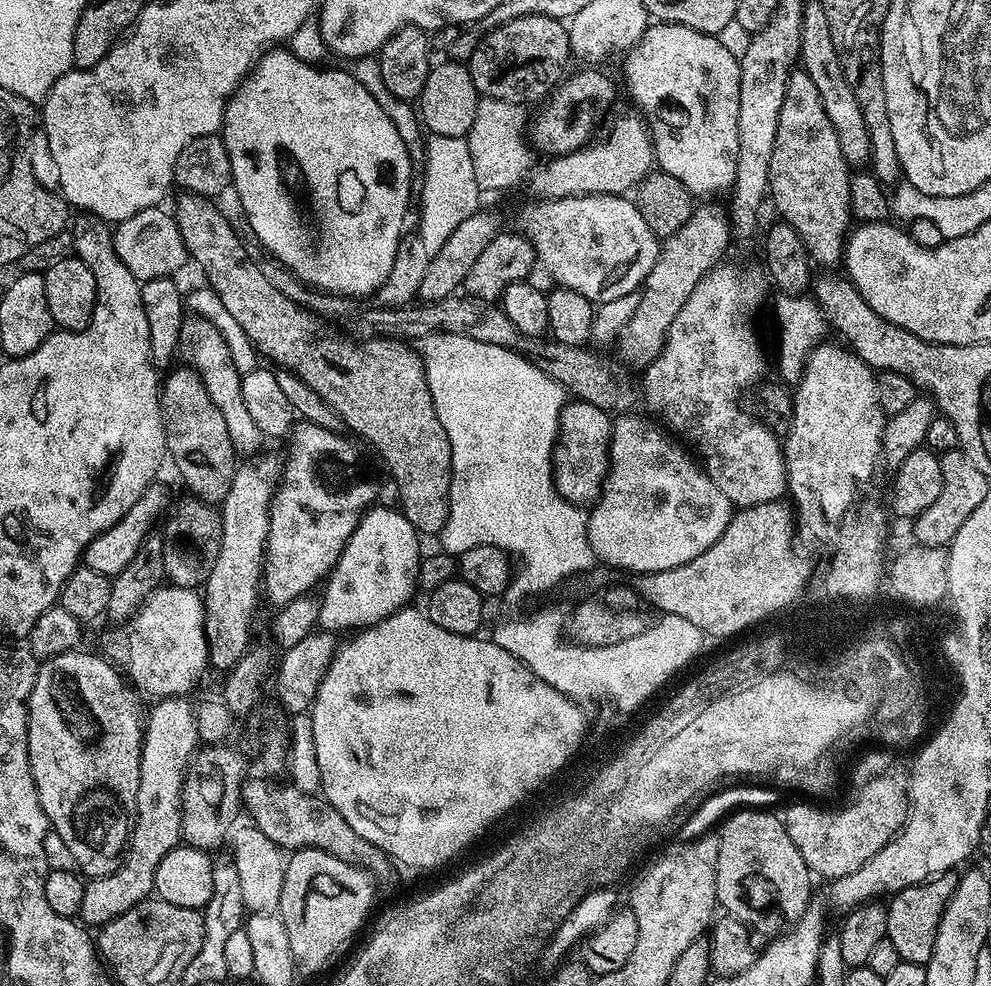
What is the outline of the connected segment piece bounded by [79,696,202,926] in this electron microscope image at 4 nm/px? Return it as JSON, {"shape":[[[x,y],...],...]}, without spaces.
{"shape":[[[165,696],[153,704],[156,705],[152,713],[146,716],[144,745],[140,748],[140,781],[132,837],[128,839],[128,847],[114,871],[108,876],[98,876],[85,883],[79,919],[88,926],[106,925],[126,914],[126,910],[149,899],[156,887],[158,865],[162,858],[182,844],[181,796],[190,772],[188,763],[192,755],[197,755],[202,744],[197,709],[192,708],[191,702],[184,696]]]}

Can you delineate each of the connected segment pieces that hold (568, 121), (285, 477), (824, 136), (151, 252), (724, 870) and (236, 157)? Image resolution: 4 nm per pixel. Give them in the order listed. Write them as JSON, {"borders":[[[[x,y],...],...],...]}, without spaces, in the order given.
{"borders":[[[[599,67],[581,68],[581,72],[573,71],[552,89],[539,105],[540,113],[530,120],[530,144],[533,149],[548,152],[544,154],[565,156],[567,152],[583,148],[597,135],[596,127],[612,104],[612,84],[599,72]]],[[[304,422],[299,426],[301,428],[297,427],[290,436],[292,445],[288,448],[288,460],[286,456],[282,464],[282,475],[276,486],[276,494],[272,497],[272,517],[268,523],[262,592],[275,606],[286,605],[309,593],[316,583],[319,585],[331,573],[350,534],[354,534],[358,522],[374,500],[374,484],[368,481],[360,465],[360,452],[356,449],[355,439],[317,424]]],[[[793,70],[788,75],[786,96],[782,102],[782,110],[778,114],[778,134],[774,134],[774,155],[770,157],[768,195],[770,204],[776,207],[776,212],[780,215],[777,217],[783,223],[794,226],[794,230],[798,230],[798,238],[802,238],[809,257],[817,265],[839,265],[844,255],[846,237],[852,220],[849,175],[850,166],[842,158],[838,134],[834,134],[834,126],[830,126],[830,118],[826,118],[822,97],[818,95],[810,74],[806,74],[803,70]]],[[[160,206],[147,208],[134,214],[134,218],[119,221],[112,234],[112,245],[122,266],[126,266],[126,270],[130,270],[130,274],[141,282],[163,276],[175,277],[176,271],[190,260],[175,215],[168,213],[167,216],[162,209]]],[[[742,807],[732,812],[719,825],[716,902],[728,914],[736,914],[740,903],[749,904],[752,908],[760,908],[763,904],[768,904],[769,910],[774,915],[785,916],[788,922],[795,922],[809,907],[808,899],[812,896],[813,877],[808,871],[806,862],[802,862],[802,854],[798,854],[798,848],[794,846],[794,842],[790,842],[790,834],[786,834],[783,819],[772,812],[774,811],[761,810],[759,807]]],[[[272,50],[269,51],[261,59],[260,63],[257,64],[256,67],[253,68],[252,71],[244,77],[240,87],[236,90],[236,95],[228,101],[228,109],[226,109],[224,112],[224,127],[222,129],[222,139],[224,145],[226,146],[226,150],[230,154],[230,166],[232,167],[232,184],[234,185],[234,189],[236,188],[237,198],[240,199],[240,208],[242,211],[244,211],[245,218],[248,219],[248,228],[253,232],[254,235],[256,235],[257,242],[260,243],[261,246],[264,247],[265,250],[268,251],[269,254],[272,255],[273,258],[276,259],[282,267],[289,268],[289,270],[292,271],[293,274],[296,275],[302,283],[309,284],[309,286],[312,288],[320,288],[319,291],[321,293],[332,293],[341,297],[346,295],[352,296],[354,294],[368,293],[371,295],[374,291],[377,291],[382,283],[386,280],[388,272],[390,271],[390,267],[392,266],[392,261],[394,260],[395,253],[399,246],[399,240],[401,236],[403,236],[406,232],[406,227],[404,227],[404,219],[406,219],[408,216],[408,203],[410,203],[411,200],[413,203],[414,200],[414,184],[412,188],[412,156],[410,153],[408,153],[411,152],[410,146],[402,138],[402,134],[398,134],[398,130],[394,126],[394,122],[390,117],[388,117],[388,114],[384,111],[382,105],[377,102],[376,96],[374,94],[370,94],[368,87],[366,87],[365,84],[359,78],[357,78],[355,74],[353,74],[351,71],[342,72],[338,68],[320,67],[324,66],[313,66],[304,63],[304,61],[295,56],[291,50]]]]}

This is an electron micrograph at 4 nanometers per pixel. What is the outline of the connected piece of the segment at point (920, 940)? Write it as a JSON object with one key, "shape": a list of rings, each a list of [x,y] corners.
{"shape":[[[952,874],[934,876],[931,880],[925,880],[923,884],[915,884],[895,893],[887,901],[884,913],[884,934],[886,939],[894,942],[894,950],[898,950],[903,963],[921,966],[928,963],[930,954],[934,950],[934,938],[942,910],[952,897],[952,891],[956,889],[956,881],[957,877]]]}

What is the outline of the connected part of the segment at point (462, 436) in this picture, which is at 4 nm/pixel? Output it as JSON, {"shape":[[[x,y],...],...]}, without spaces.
{"shape":[[[433,331],[425,335],[424,369],[430,386],[430,394],[434,398],[434,406],[442,426],[446,430],[446,438],[450,438],[452,447],[452,481],[450,482],[450,494],[448,495],[448,517],[444,523],[444,529],[438,533],[438,541],[445,553],[459,554],[466,550],[474,550],[474,546],[494,546],[502,548],[509,557],[520,559],[521,568],[515,569],[512,583],[508,585],[507,599],[524,600],[535,592],[544,592],[555,584],[563,582],[567,576],[576,576],[579,572],[587,573],[593,567],[594,557],[592,547],[588,541],[588,512],[579,504],[566,502],[558,494],[556,483],[552,480],[552,452],[556,448],[556,435],[560,432],[560,415],[566,407],[566,388],[550,377],[540,367],[537,361],[527,358],[522,353],[513,349],[491,345],[489,342],[475,341],[474,338],[464,337],[462,334]]]}

